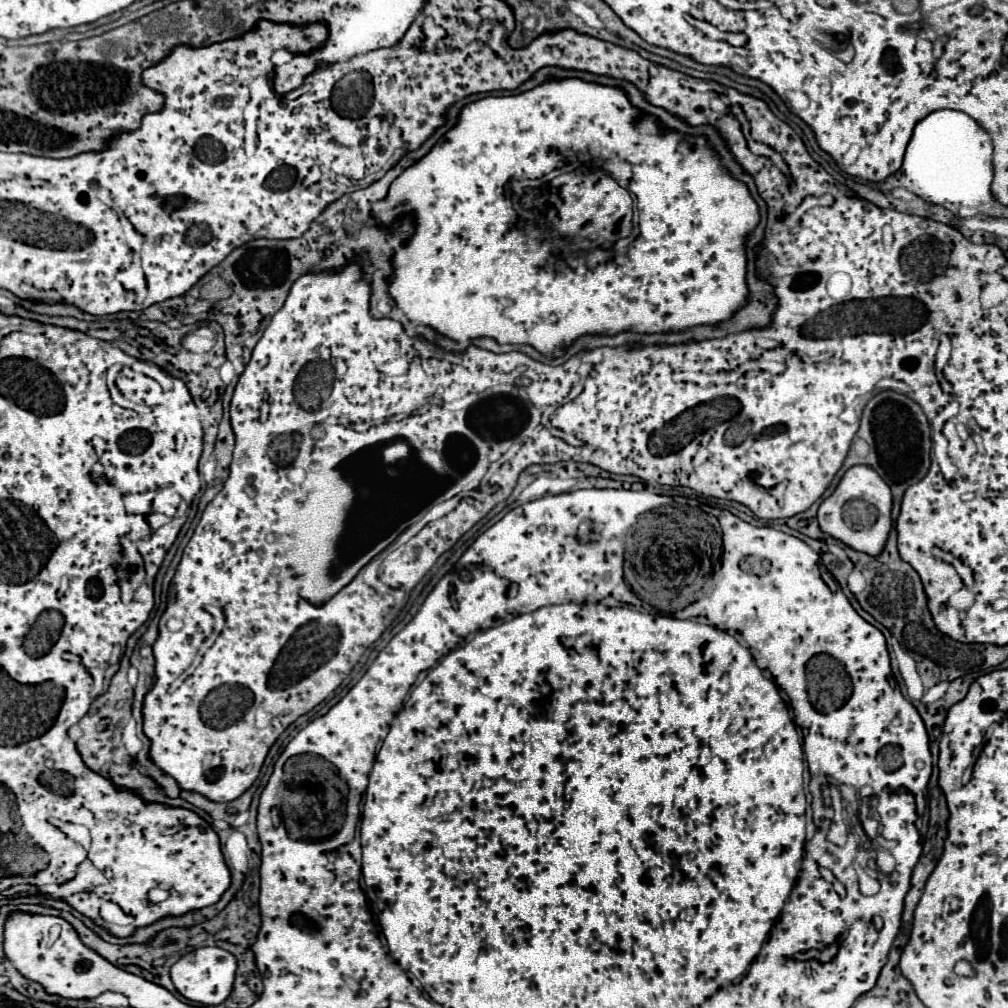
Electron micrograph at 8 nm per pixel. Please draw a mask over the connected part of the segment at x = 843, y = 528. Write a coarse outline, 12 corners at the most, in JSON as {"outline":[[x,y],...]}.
{"outline":[[845,471],[817,509],[821,531],[867,555],[891,531],[891,489]]}

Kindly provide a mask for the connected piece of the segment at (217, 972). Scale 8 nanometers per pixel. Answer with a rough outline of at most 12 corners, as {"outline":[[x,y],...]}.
{"outline":[[201,947],[171,967],[189,1001],[219,1005],[231,993],[237,961]]}

